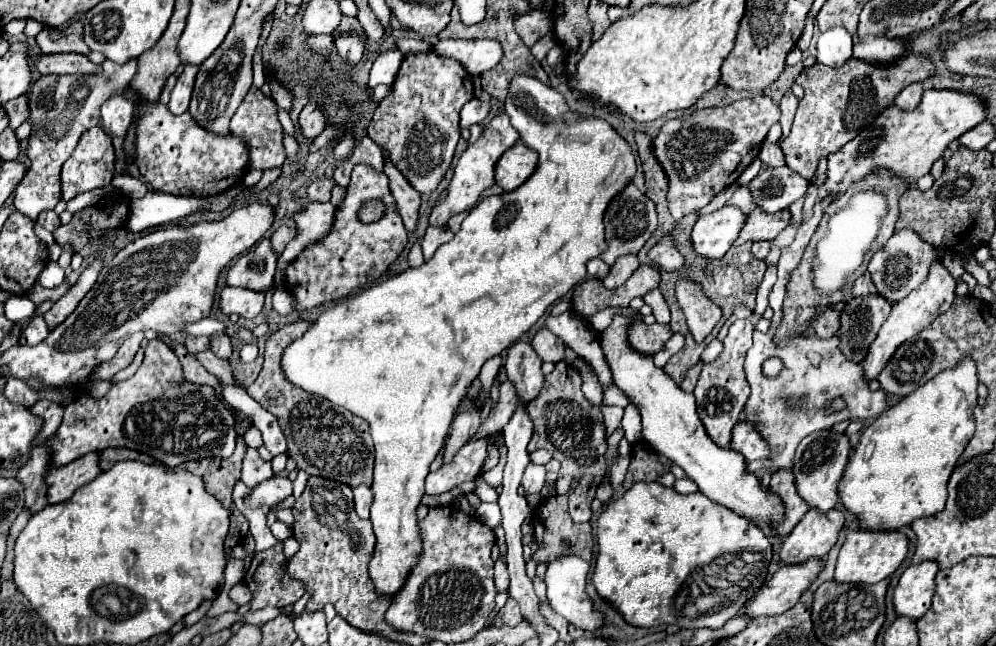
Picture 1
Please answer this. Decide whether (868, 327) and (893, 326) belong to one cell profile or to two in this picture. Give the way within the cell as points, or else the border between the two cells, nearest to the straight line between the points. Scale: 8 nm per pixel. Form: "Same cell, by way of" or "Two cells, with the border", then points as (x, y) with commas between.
Two cells, with the border (861, 363), (866, 358), (866, 353), (868, 353), (872, 341), (876, 340), (880, 327), (890, 316), (892, 304)

